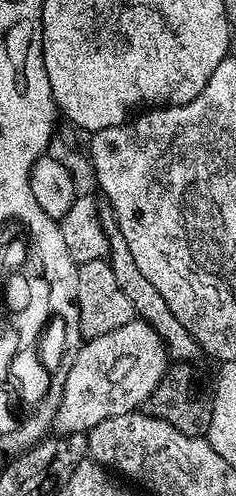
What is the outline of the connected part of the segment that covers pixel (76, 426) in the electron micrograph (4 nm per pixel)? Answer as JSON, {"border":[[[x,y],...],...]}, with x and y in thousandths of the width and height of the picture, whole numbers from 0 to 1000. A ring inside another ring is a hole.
{"border":[[[585,639],[513,655],[513,663],[475,663],[466,671],[428,671],[428,679],[364,685],[326,720],[297,726],[280,742],[258,817],[233,835],[229,867],[254,877],[347,877],[428,857],[428,849],[593,827],[648,792],[648,784],[665,784],[712,738],[716,718],[691,681],[665,671],[665,663],[648,663],[648,655]]]}

